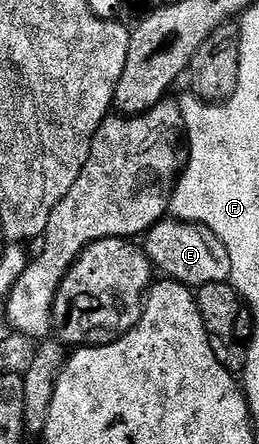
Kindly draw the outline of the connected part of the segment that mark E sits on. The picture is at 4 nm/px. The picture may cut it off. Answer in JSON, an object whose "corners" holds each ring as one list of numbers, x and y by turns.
{"corners":[[165,219,159,221,154,228,149,229,146,240,142,248,152,260,153,266,160,269,165,278,178,281,182,285,189,287,199,287,206,283,222,283,228,281,232,276,230,267,230,251,204,225,191,225,189,221,177,221,175,219]]}

